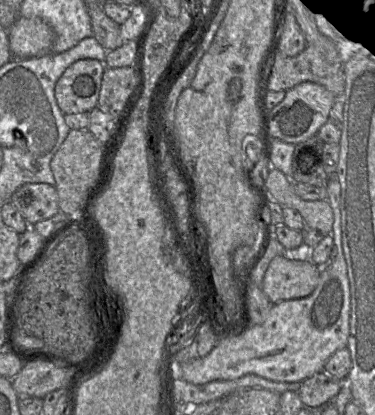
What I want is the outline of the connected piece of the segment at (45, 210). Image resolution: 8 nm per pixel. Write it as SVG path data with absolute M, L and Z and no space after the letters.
M26 183L13 193L10 201L30 226L60 211L57 190L47 183Z

